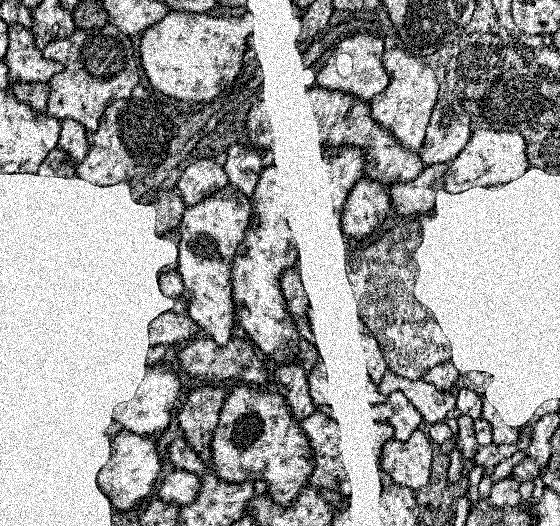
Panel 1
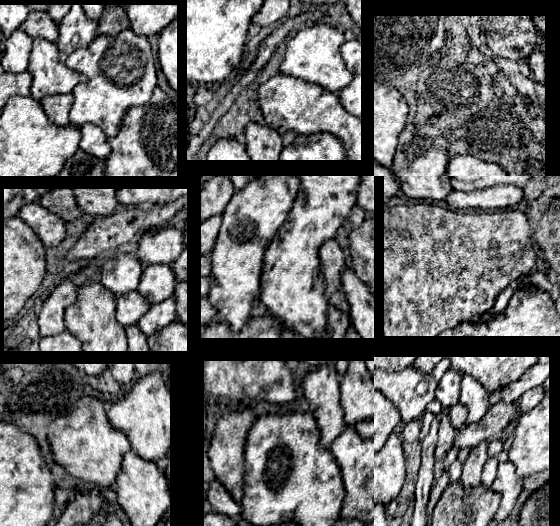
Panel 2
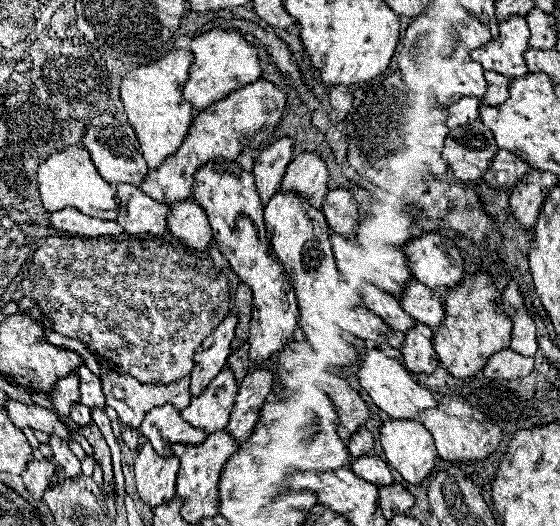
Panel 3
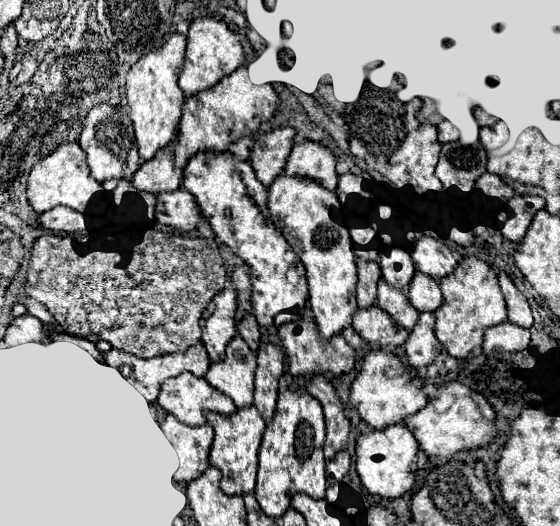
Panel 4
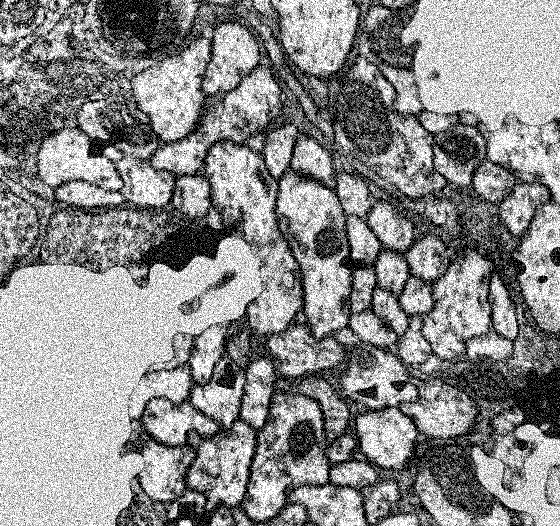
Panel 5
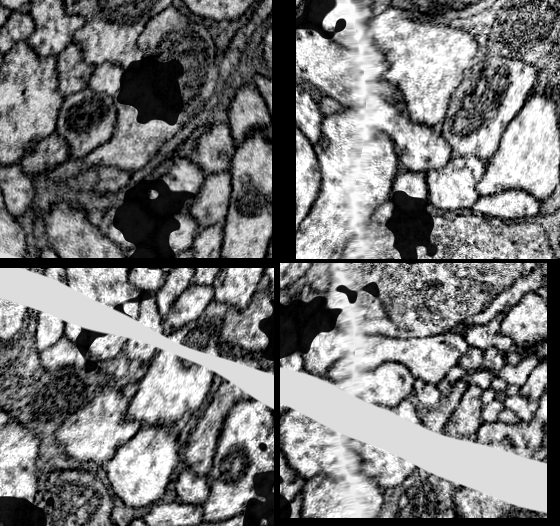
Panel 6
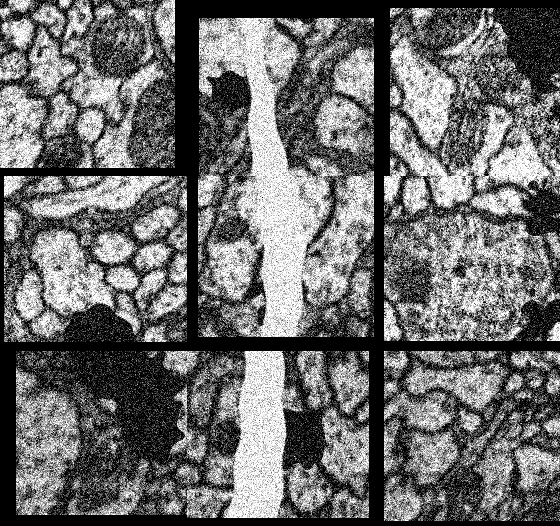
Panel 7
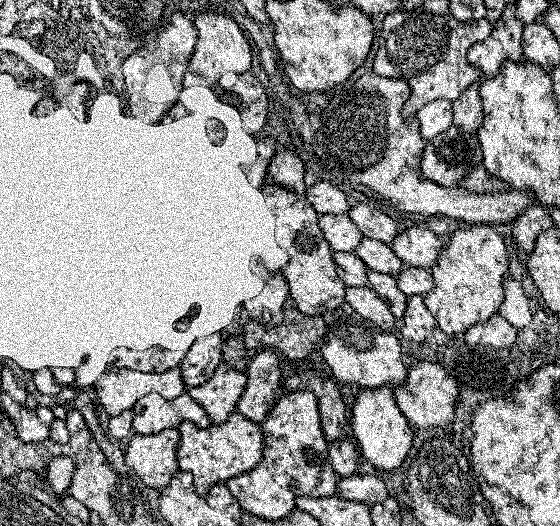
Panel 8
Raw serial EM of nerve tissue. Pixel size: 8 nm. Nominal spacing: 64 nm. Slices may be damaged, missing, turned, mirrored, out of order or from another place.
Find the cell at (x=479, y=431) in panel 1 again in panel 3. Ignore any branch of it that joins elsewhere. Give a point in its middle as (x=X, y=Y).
(x=81, y=416)

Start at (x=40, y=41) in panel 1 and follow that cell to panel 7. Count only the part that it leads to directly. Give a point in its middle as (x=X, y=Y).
(x=79, y=18)

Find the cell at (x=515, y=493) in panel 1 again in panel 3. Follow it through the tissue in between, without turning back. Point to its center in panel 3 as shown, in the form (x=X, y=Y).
(x=64, y=455)

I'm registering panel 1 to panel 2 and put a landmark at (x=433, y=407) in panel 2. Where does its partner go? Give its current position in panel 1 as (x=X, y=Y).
(x=456, y=414)

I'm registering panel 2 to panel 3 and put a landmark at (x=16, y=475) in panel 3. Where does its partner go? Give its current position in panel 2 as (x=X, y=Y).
(x=530, y=470)

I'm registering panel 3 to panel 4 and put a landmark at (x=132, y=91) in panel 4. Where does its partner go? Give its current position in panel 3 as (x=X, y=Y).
(x=127, y=98)

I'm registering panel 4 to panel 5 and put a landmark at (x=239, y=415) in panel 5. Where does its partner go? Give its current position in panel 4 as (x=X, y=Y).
(x=251, y=399)

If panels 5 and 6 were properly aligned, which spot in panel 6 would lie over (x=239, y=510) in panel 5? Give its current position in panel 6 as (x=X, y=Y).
(x=301, y=489)

